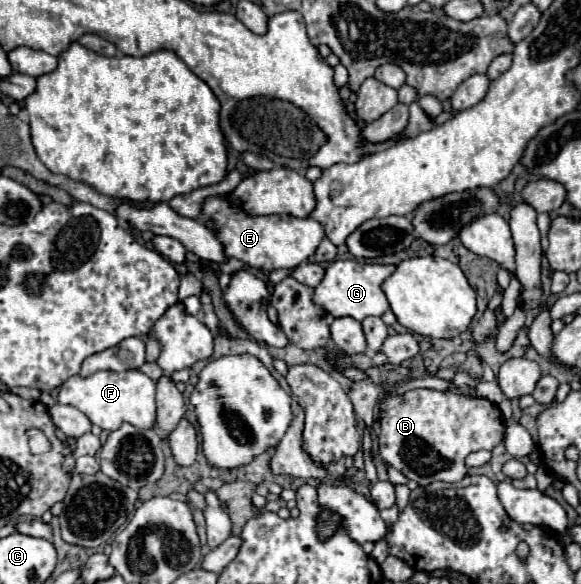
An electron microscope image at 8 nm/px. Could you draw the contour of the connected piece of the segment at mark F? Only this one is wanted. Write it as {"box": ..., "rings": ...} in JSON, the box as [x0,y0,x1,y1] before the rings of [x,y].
{"box":[57,370,155,432],"rings":[[[139,370],[95,372],[85,378],[71,376],[59,386],[57,402],[81,410],[91,420],[91,424],[97,424],[107,432],[121,426],[121,422],[129,422],[141,428],[151,428],[155,422],[155,384]]]}

